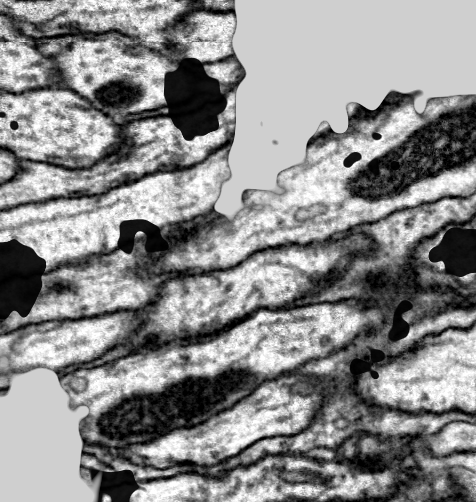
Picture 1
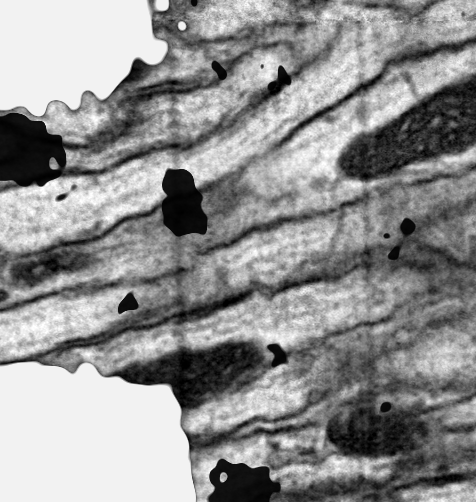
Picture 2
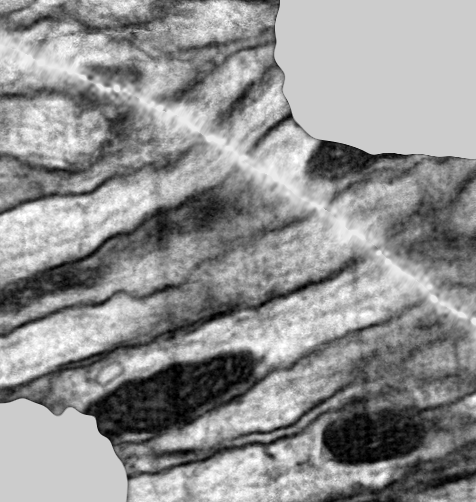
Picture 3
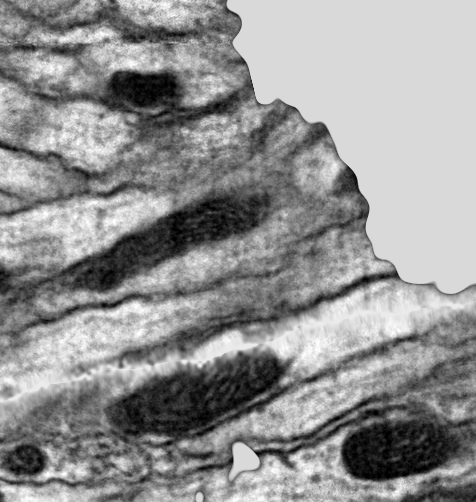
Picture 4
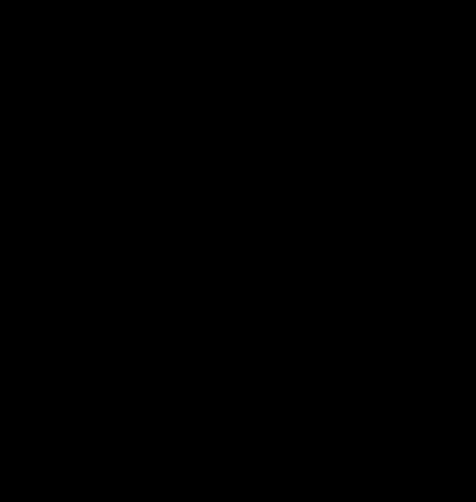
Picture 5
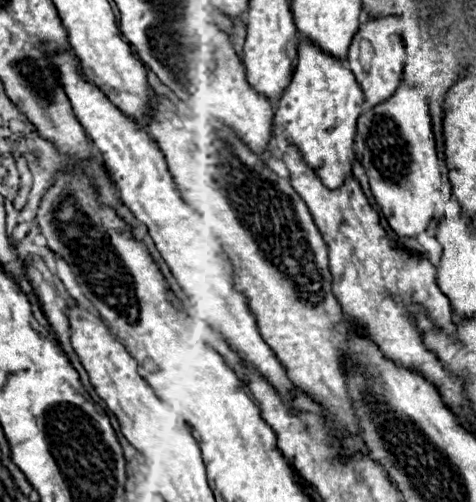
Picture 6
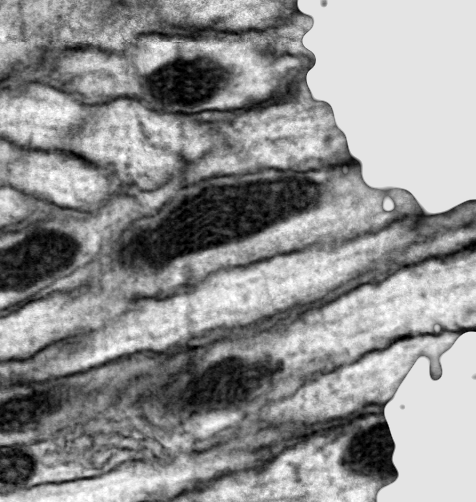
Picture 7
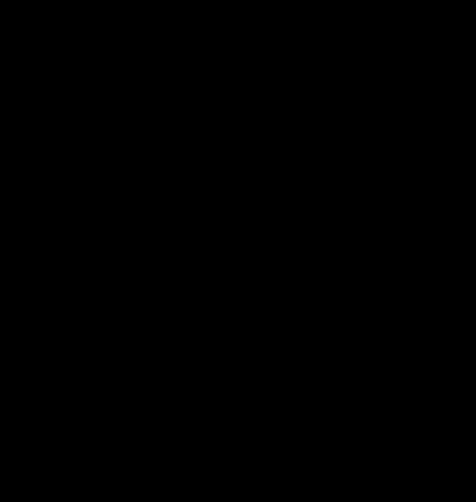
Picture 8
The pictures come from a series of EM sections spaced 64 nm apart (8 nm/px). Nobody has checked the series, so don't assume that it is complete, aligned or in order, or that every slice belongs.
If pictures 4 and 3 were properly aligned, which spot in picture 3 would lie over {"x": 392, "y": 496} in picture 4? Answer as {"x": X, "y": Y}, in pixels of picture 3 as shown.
{"x": 375, "y": 481}

